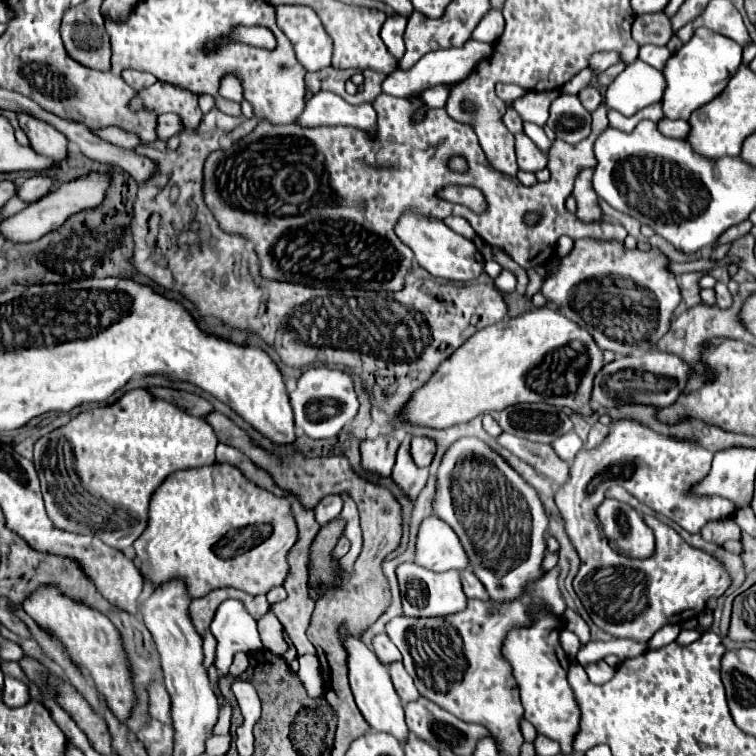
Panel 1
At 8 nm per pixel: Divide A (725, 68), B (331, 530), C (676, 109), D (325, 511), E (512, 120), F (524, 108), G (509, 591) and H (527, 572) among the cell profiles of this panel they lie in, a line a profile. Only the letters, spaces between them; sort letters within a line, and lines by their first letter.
A C
B
D
E
F
G H

